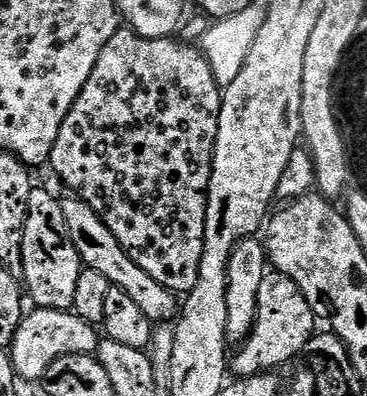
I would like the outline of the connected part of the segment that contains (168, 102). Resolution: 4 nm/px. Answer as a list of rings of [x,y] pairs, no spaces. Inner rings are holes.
[[[120,28],[105,44],[89,80],[85,80],[85,88],[81,88],[81,96],[69,108],[69,116],[61,124],[61,132],[57,132],[57,144],[53,144],[53,152],[49,163],[50,169],[55,169],[55,174],[68,186],[74,197],[81,199],[89,208],[105,220],[109,232],[117,236],[117,244],[125,248],[125,252],[137,264],[137,268],[149,272],[157,284],[169,288],[177,296],[185,296],[197,284],[197,276],[201,272],[201,252],[205,252],[205,216],[207,215],[207,193],[209,192],[209,180],[211,179],[211,165],[213,164],[213,152],[217,144],[217,128],[221,116],[221,104],[223,103],[223,90],[217,84],[213,76],[213,68],[209,68],[209,60],[204,56],[202,49],[195,50],[186,41],[175,42],[170,38],[146,38],[135,33],[130,28]]]

